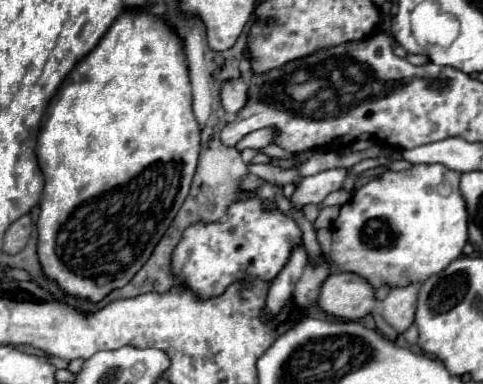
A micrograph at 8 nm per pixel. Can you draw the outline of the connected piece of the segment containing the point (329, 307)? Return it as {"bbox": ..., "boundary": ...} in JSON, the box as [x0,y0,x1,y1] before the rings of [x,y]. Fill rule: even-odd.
{"bbox":[315,273,375,321],"boundary":[[[333,273],[329,275],[319,291],[315,305],[331,317],[359,321],[369,315],[375,299],[371,285],[355,273]]]}

